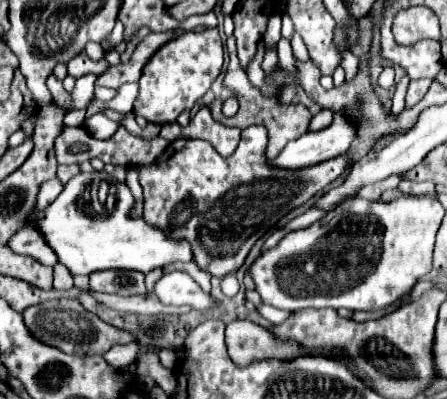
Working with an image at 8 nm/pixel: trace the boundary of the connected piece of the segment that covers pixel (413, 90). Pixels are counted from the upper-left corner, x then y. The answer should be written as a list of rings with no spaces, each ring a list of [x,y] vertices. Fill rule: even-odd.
[[[416,79],[416,81],[410,81],[408,85],[408,93],[406,93],[406,107],[414,107],[428,91],[430,87],[430,79]]]

